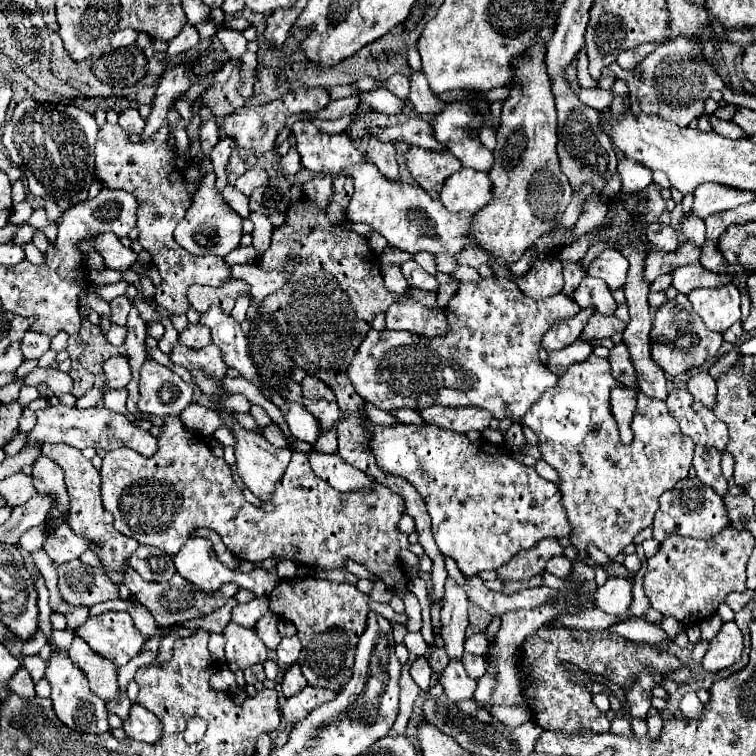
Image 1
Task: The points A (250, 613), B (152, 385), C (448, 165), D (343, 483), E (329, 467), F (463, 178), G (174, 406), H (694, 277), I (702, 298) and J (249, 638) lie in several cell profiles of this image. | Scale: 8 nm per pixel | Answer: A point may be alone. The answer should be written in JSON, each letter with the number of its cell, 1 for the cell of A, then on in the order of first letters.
{"A":1,"B":2,"C":3,"D":4,"E":4,"F":5,"G":2,"H":6,"I":7,"J":8}

